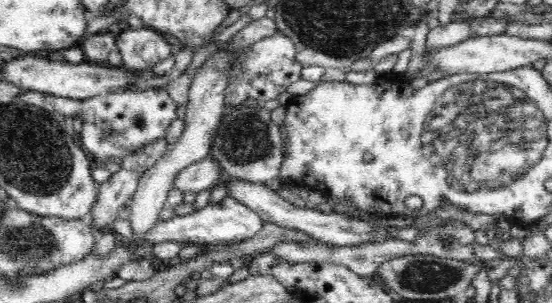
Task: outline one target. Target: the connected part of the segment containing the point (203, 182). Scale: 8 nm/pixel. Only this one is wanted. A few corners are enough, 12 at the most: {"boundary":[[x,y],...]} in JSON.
{"boundary":[[208,155],[181,169],[173,186],[212,190],[228,179],[222,164]]}

